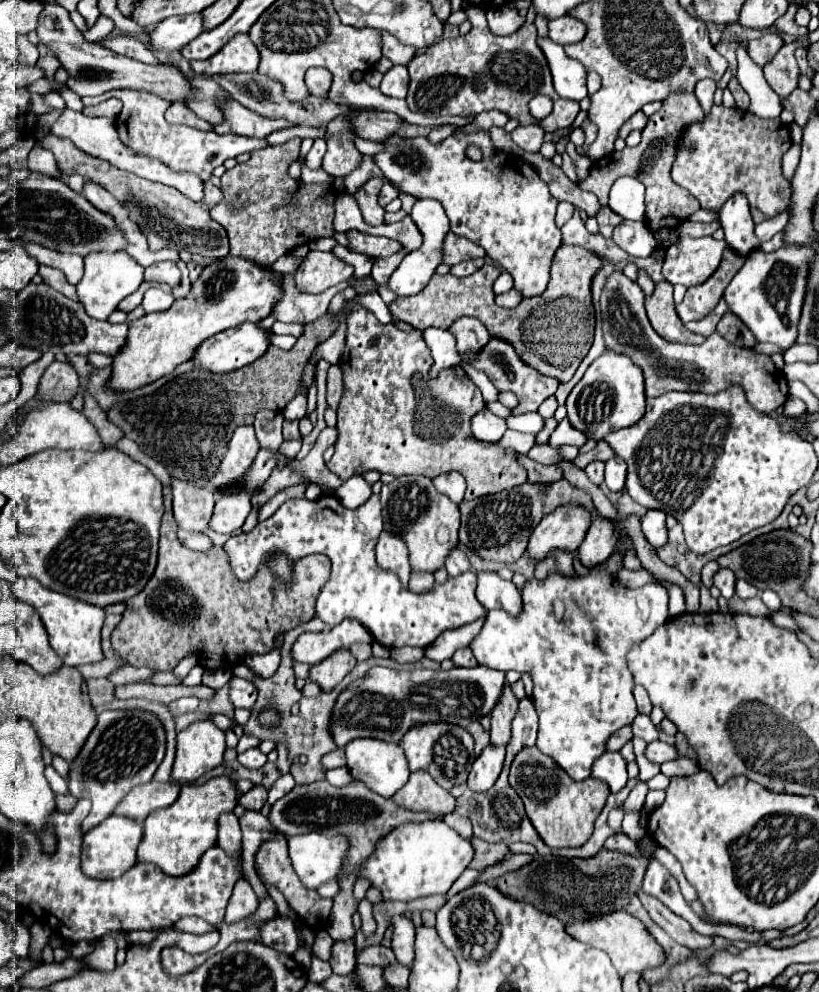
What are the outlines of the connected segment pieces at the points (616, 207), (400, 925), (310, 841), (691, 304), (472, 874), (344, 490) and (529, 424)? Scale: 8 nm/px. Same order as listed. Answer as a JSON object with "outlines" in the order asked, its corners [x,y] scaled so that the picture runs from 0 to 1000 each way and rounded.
{"outlines":[[[[756,178],[744,195],[744,209],[761,221],[788,223],[788,189],[773,178]]],[[[485,922],[477,926],[480,945],[477,945],[477,957],[487,971],[502,975],[504,973],[504,949],[507,949],[507,934],[502,926]]],[[[372,840],[353,844],[353,864],[360,870],[360,880],[365,882],[368,890],[375,892],[375,896],[387,896],[399,888],[411,888],[411,880],[416,878],[421,858],[424,858],[424,846],[416,842],[399,844],[392,840]]],[[[885,251],[878,271],[861,285],[849,287],[846,291],[839,291],[836,301],[824,307],[832,324],[839,326],[839,324],[861,320],[875,307],[875,303],[880,301],[885,289],[890,287],[895,277],[905,271],[907,263],[910,263],[907,257],[900,257],[890,251]]],[[[570,876],[568,880],[565,880],[565,884],[548,896],[548,900],[543,902],[546,906],[551,906],[556,900],[560,900],[560,898],[565,898],[565,896],[570,896],[573,892],[578,892],[580,890],[580,886],[585,884],[585,878],[578,878],[578,876]]],[[[433,479],[409,495],[409,501],[421,513],[436,513],[453,501],[453,489],[441,479]]],[[[641,416],[641,418],[629,418],[619,422],[619,430],[636,434],[636,436],[651,436],[656,439],[663,432],[663,420],[658,416]]]]}

